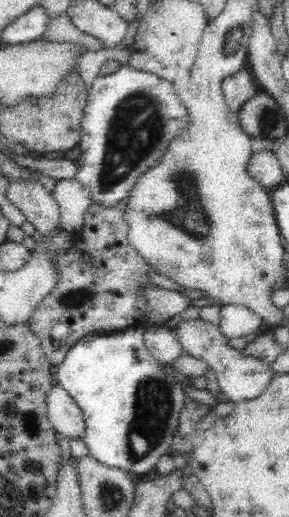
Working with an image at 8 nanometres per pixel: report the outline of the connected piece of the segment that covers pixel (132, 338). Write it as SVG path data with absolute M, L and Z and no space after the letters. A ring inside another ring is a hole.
M133 326L103 335L86 335L72 345L58 364L61 388L81 408L86 425L84 442L90 455L109 467L123 469L131 474L147 473L156 467L163 455L169 453L181 410L189 398L177 380L177 369L174 369L172 363L162 363L147 349L145 330L141 326Z

